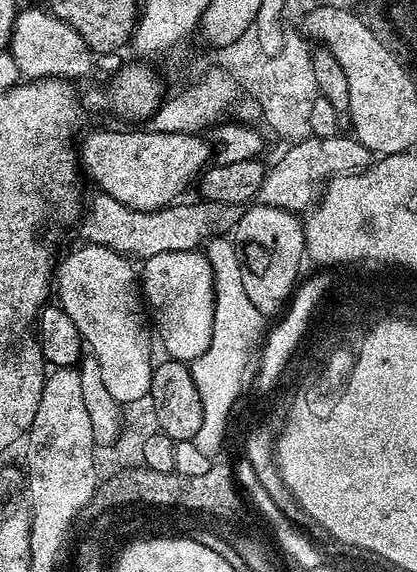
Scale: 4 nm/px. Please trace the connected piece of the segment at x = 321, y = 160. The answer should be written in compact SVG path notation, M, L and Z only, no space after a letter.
M346 135L332 137L309 136L298 144L291 145L280 159L264 174L261 189L255 202L268 207L286 209L293 213L307 212L318 200L323 187L333 177L357 172L373 164L374 155L353 137Z

